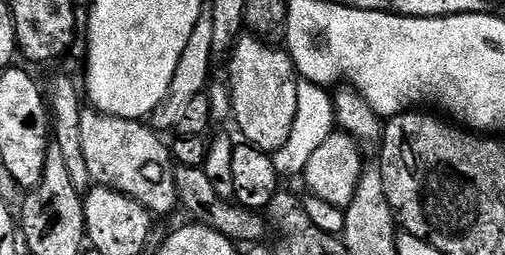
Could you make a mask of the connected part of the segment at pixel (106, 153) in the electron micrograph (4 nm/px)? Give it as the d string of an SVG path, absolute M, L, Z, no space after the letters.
M85 108L82 112L82 128L80 139L83 140L83 155L87 160L87 167L90 172L90 180L98 186L105 186L120 194L126 194L131 200L143 204L149 213L154 216L169 214L178 209L177 198L177 170L165 138L151 125L135 118L120 118L105 114L101 110Z

